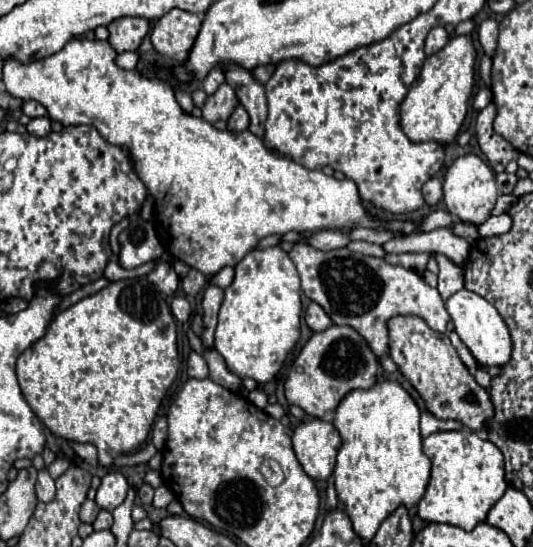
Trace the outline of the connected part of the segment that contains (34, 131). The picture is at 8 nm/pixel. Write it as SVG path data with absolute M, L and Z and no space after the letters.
M35 117L35 119L31 119L29 125L27 125L27 131L31 135L37 135L37 137L49 135L51 133L51 121L49 121L49 117Z

